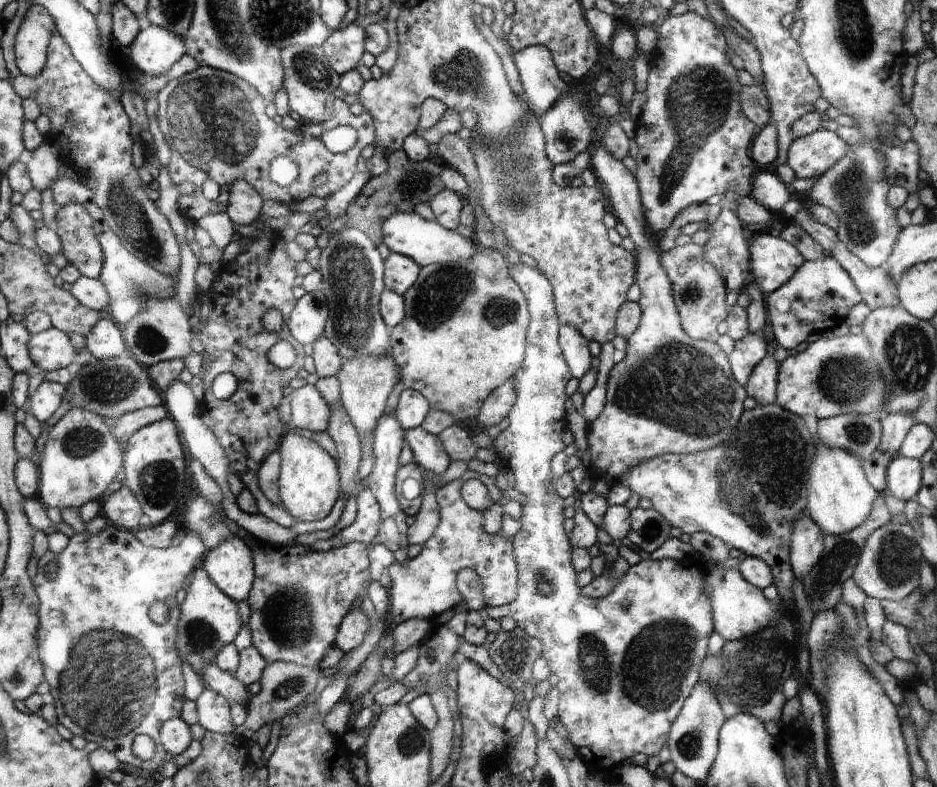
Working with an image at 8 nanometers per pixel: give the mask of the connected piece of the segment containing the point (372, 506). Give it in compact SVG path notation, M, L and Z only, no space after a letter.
M370 489L358 490L354 494L356 502L356 518L350 526L338 531L324 542L317 542L312 545L316 550L330 550L332 546L339 547L340 545L348 544L349 542L361 542L370 544L373 538L378 535L380 530L380 506L376 496L372 494Z

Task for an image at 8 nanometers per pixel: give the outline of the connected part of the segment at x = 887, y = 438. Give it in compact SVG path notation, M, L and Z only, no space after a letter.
M888 414L880 422L882 424L880 447L882 452L888 452L892 460L899 454L902 442L915 422L910 414Z

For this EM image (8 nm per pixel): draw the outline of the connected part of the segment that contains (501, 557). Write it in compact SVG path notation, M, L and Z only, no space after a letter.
M464 478L452 480L435 488L440 522L434 534L422 543L422 550L420 550L418 556L414 557L414 560L409 560L408 563L404 564L395 562L389 568L388 573L391 576L392 586L388 591L390 606L387 613L390 614L394 624L400 624L414 618L426 618L426 620L435 623L438 621L438 616L442 616L442 613L447 610L456 612L464 609L466 602L464 602L464 598L462 598L462 594L458 592L458 586L456 586L458 571L462 568L474 567L478 569L484 587L486 607L510 604L517 598L517 561L513 552L513 541L500 536L500 534L489 535L485 532L483 513L470 508L464 502L461 494L462 484L464 484Z

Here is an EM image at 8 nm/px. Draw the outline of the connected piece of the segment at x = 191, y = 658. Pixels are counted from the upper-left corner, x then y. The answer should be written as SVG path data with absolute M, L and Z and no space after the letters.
M201 566L193 573L194 580L188 588L187 598L182 604L179 622L178 648L183 660L189 662L202 675L208 664L216 662L222 650L232 644L242 630L242 616L238 603L224 592L210 573Z

